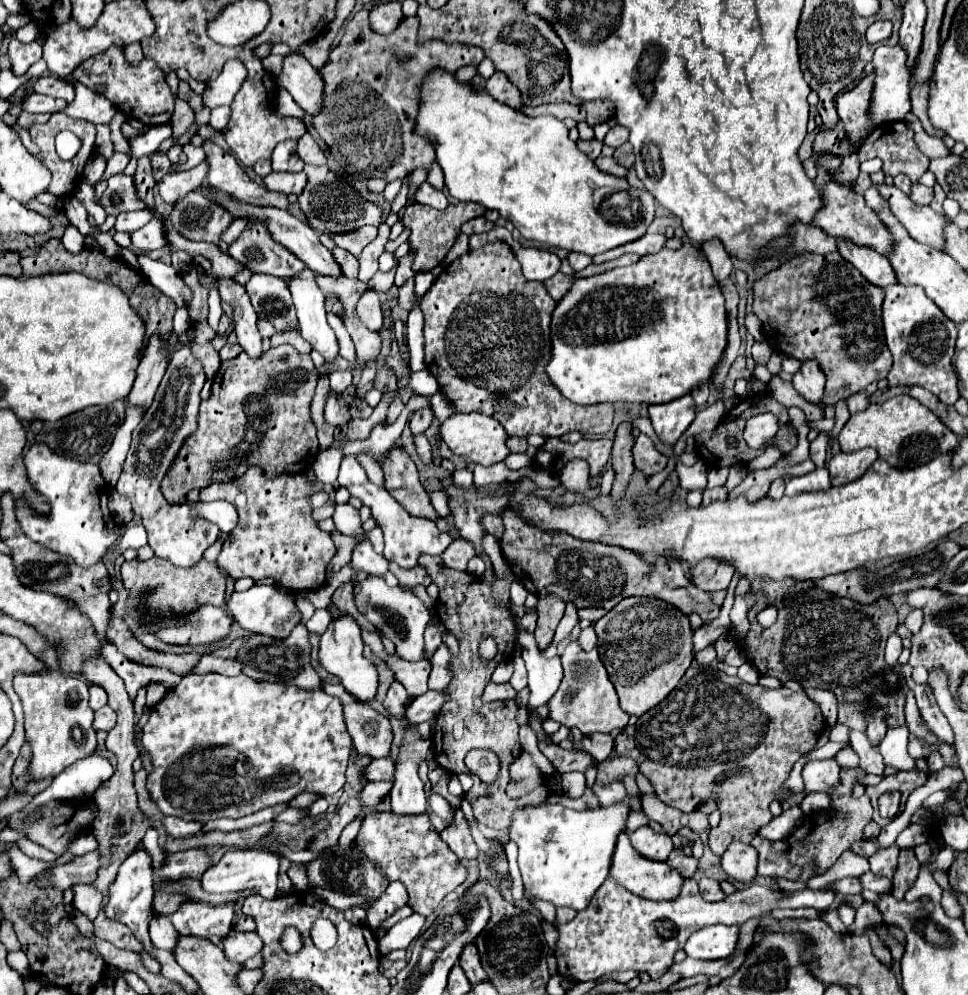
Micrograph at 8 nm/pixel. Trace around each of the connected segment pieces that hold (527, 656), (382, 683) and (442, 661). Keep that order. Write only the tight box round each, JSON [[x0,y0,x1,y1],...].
[[516,628,562,706],[364,648,394,703],[428,644,450,690]]

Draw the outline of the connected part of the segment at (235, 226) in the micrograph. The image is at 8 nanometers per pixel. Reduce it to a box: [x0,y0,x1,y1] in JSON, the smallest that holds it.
[222,218,248,246]

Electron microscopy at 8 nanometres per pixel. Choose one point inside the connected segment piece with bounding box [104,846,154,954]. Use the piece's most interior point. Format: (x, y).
(131, 895)

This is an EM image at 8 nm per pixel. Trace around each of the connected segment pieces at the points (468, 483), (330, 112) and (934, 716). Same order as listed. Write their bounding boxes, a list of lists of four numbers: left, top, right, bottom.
[[452,470,474,490],[312,8,484,182],[900,663,952,744]]

